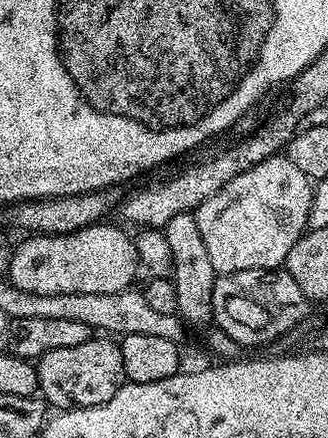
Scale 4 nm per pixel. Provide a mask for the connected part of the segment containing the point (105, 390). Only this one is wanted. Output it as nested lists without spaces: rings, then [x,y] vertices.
[[[91,338],[88,342],[80,342],[80,346],[48,350],[48,354],[38,357],[38,392],[47,405],[54,407],[55,404],[58,410],[100,406],[100,402],[108,402],[108,398],[127,383],[121,347],[113,339],[102,339],[106,340]]]

